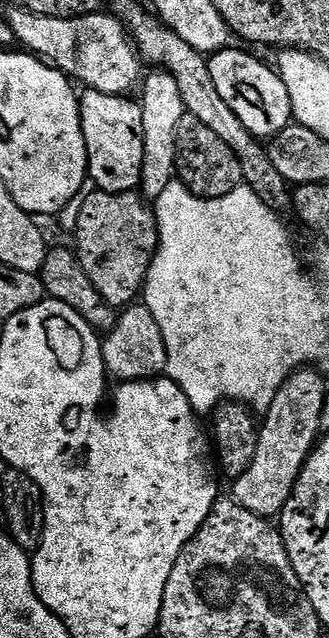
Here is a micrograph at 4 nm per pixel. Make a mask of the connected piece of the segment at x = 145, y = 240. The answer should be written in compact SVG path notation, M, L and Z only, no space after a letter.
M98 189L92 192L92 195L84 194L78 204L80 207L79 216L75 219L73 250L79 259L81 269L85 269L85 277L93 281L93 289L97 289L101 297L105 297L109 306L126 309L142 296L143 287L147 284L147 274L159 248L158 221L152 204L142 194L135 191L109 193Z

